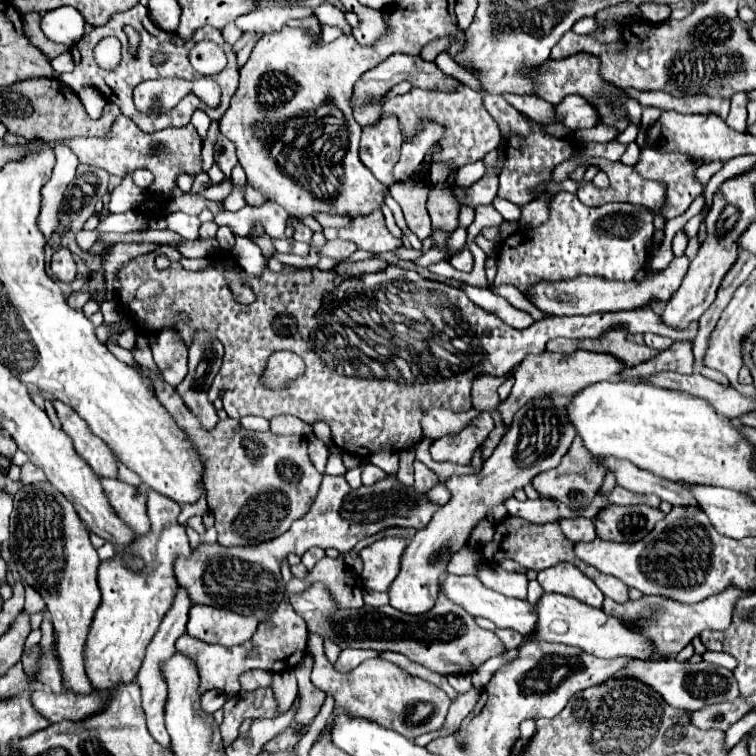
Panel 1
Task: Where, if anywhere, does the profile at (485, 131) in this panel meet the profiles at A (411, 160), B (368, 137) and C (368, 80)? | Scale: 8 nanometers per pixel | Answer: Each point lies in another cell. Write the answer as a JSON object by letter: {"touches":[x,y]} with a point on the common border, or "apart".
{"A":{"touches":[420,130]},"B":{"touches":[396,122]},"C":{"touches":[435,88]}}

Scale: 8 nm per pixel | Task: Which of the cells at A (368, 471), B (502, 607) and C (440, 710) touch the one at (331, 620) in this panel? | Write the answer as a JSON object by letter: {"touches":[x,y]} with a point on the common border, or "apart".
{"A":"apart","B":{"touches":[457,603]},"C":{"touches":[317,635]}}

